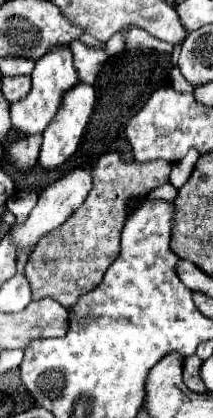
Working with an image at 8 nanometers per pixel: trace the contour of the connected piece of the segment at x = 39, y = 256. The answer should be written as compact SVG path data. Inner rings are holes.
M117 152L101 156L95 164L95 184L85 204L67 218L63 228L59 226L47 232L31 252L23 274L31 284L33 300L49 296L65 308L71 308L79 294L95 288L103 280L105 270L119 256L119 240L127 220L129 200L147 196L151 190L167 184L169 172L171 164L165 160L127 162Z

